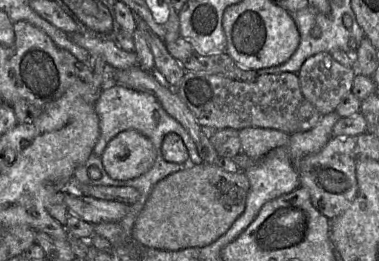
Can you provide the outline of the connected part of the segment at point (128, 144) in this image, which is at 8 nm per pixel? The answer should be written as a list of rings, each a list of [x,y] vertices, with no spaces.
[[[137,130],[120,132],[101,156],[107,174],[119,181],[143,175],[153,166],[155,159],[152,142]]]

